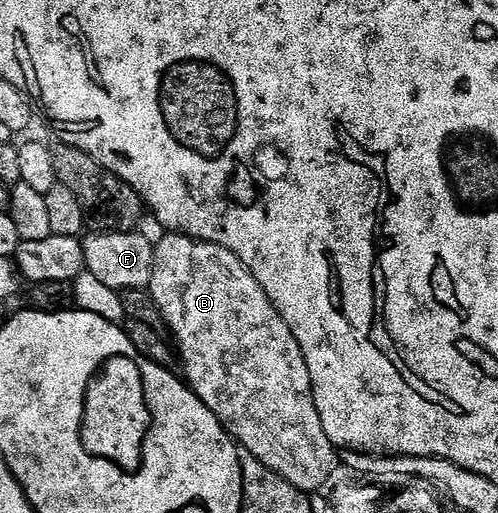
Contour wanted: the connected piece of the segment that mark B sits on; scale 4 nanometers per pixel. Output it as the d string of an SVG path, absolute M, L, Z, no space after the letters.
M169 232L164 236L166 238L161 243L158 241L153 251L153 274L149 278L147 290L148 293L153 293L154 304L157 305L158 312L165 317L165 322L169 325L170 332L173 333L174 339L172 338L172 341L175 343L179 362L181 358L182 364L185 365L184 381L189 389L197 393L199 400L203 400L206 408L221 421L221 425L225 427L226 431L236 441L237 438L241 441L240 449L244 453L255 456L264 466L271 468L271 472L283 476L283 480L287 480L295 488L306 492L314 492L313 490L319 489L328 480L329 473L332 472L333 465L337 462L338 451L333 443L327 440L323 428L317 423L319 414L313 404L313 385L307 372L307 364L303 360L303 352L299 348L295 336L287 328L287 324L279 316L279 312L273 307L269 297L263 292L261 285L254 280L251 272L230 250L210 242L198 242L196 238L186 238L184 234L176 232Z

